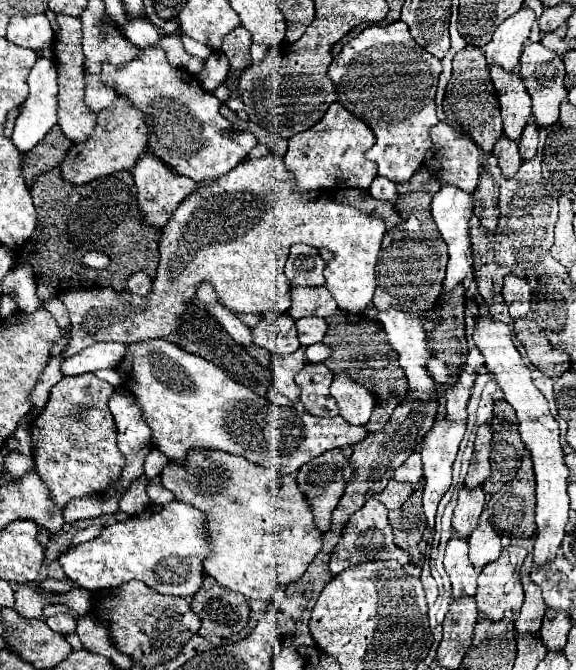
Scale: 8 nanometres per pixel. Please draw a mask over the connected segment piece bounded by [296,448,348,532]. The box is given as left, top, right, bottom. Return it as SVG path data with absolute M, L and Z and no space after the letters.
M342 448L328 450L318 458L310 460L296 474L296 482L300 490L306 494L318 530L330 530L332 510L336 508L340 496L344 494L346 480L342 478L342 470L346 464L346 454Z

